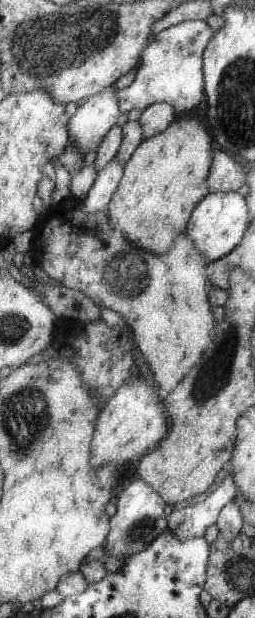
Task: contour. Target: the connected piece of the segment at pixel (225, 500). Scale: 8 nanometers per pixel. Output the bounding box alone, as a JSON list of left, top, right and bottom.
[168,472,238,540]

